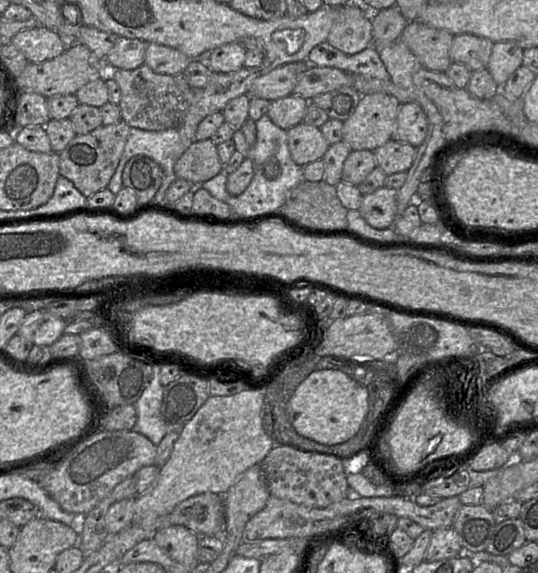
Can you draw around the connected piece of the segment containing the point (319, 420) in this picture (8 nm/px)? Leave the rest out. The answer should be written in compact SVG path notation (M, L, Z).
M340 370L314 371L289 398L287 412L299 435L322 445L342 444L354 437L364 423L368 413L368 390Z

